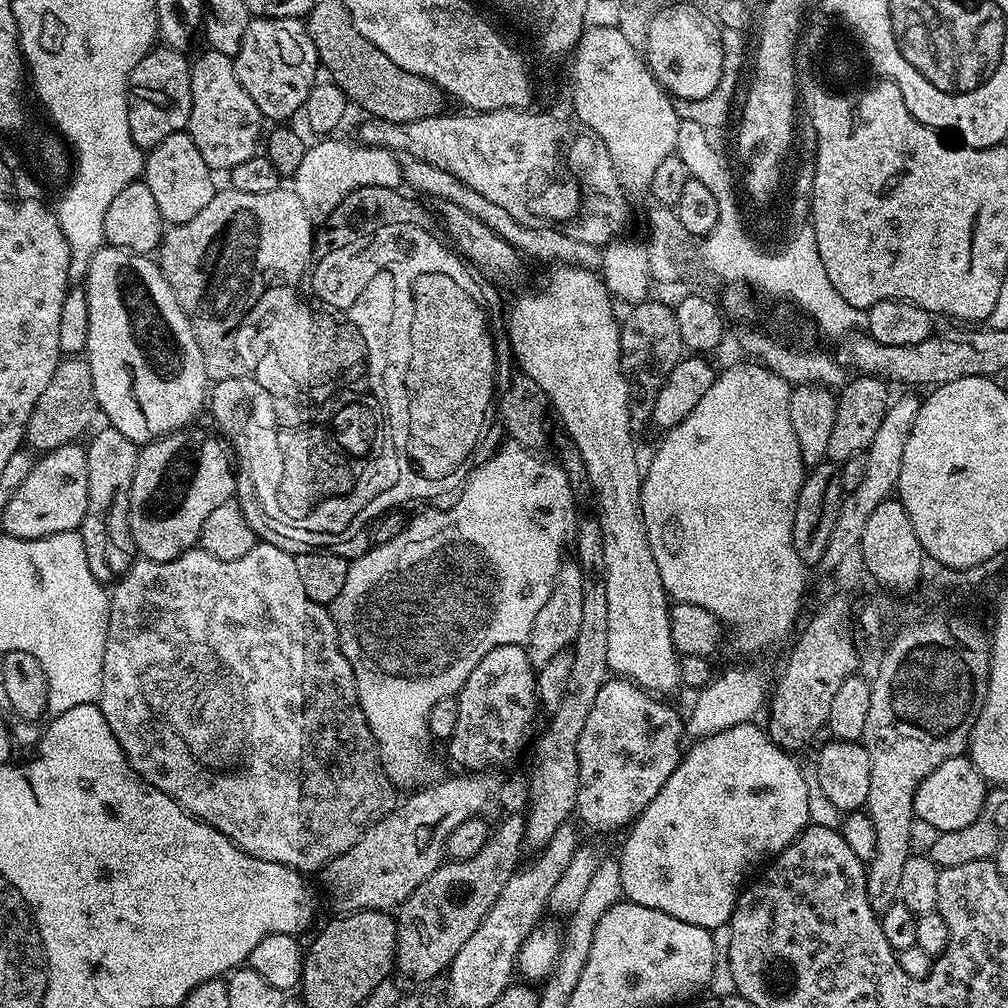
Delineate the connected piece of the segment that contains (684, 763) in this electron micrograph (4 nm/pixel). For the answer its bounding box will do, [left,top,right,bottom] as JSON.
[618,722,810,929]

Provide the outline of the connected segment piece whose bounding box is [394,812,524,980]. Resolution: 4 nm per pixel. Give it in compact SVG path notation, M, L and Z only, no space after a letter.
M512 812L497 828L495 825L486 846L482 846L482 850L478 850L474 858L452 860L441 864L434 874L430 874L430 878L426 878L426 882L422 882L422 886L418 886L418 890L414 890L414 894L410 894L410 898L406 898L404 903L399 905L394 916L396 921L394 968L397 973L400 971L408 980L432 980L439 972L440 975L447 973L458 950L466 946L466 938L470 938L470 934L478 930L490 906L498 902L498 894L502 894L502 886L506 886L506 882L521 863L520 848L522 849L523 844L524 816Z

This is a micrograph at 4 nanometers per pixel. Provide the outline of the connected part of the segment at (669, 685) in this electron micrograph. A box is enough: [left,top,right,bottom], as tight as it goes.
[508,262,682,694]

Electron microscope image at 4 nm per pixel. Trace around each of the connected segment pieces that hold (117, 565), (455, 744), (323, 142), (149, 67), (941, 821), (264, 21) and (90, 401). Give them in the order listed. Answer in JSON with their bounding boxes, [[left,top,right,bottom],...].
[[78,426,140,582],[446,646,536,770],[294,138,404,222],[128,46,192,150],[912,755,986,833],[232,16,318,121],[25,357,98,454]]

